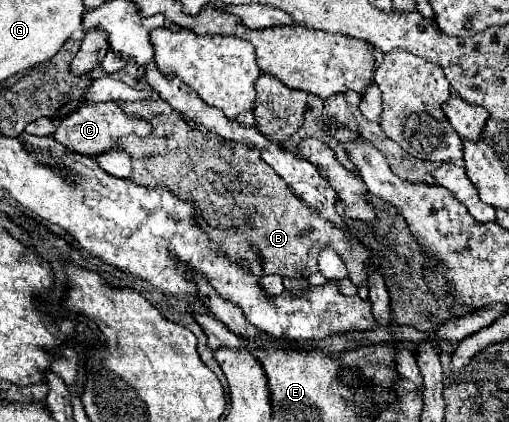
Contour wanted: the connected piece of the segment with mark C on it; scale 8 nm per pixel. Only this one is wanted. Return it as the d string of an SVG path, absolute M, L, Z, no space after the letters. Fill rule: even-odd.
M85 102L81 108L77 108L75 112L71 112L69 116L65 116L59 124L59 128L55 130L53 138L57 142L61 142L63 146L67 146L73 152L81 152L81 154L89 154L89 156L99 156L111 148L117 148L117 144L113 140L119 140L123 136L135 134L139 138L145 138L153 132L151 124L139 116L131 116L127 112L123 112L121 104L117 102L103 102L103 104L95 104L95 102Z

